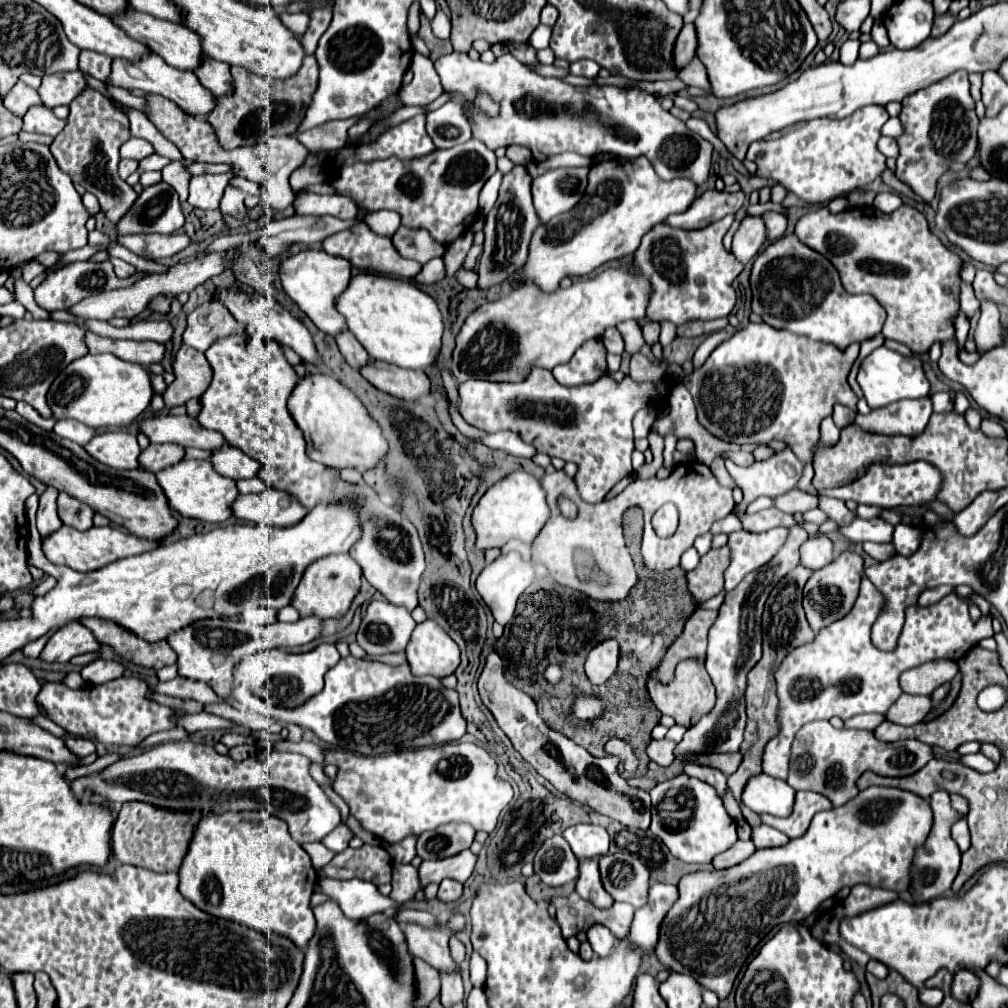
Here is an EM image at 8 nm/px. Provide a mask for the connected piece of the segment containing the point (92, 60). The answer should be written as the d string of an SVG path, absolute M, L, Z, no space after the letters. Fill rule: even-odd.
M81 50L79 56L79 70L91 74L97 80L107 80L111 74L111 58L103 56L103 54L95 54L91 50Z

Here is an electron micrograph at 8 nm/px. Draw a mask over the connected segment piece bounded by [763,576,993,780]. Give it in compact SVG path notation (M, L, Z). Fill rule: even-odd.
M863 576L859 598L853 610L845 618L823 628L811 644L795 648L783 660L783 664L775 674L777 696L781 702L779 706L781 732L765 746L763 754L765 774L781 780L787 778L789 748L795 732L803 724L811 720L831 720L833 716L847 720L867 712L877 712L885 716L889 708L895 704L895 700L901 696L899 674L941 658L957 662L959 658L963 658L963 654L967 654L967 650L975 648L979 640L993 636L991 618L981 618L979 622L973 622L969 616L967 600L959 598L957 594L947 594L943 600L931 606L917 606L917 604L909 606L905 610L905 626L899 636L897 650L881 652L869 638L873 618L879 616L881 606L883 596L881 594L875 596L873 588L869 586L869 580Z

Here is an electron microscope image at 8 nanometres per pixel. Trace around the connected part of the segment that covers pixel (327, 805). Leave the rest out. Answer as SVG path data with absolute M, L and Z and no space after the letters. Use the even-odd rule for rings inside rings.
M177 740L177 742L163 742L149 750L145 750L139 756L131 756L125 760L119 760L115 764L109 764L101 772L93 776L81 776L71 782L71 790L75 796L81 796L81 792L91 792L93 796L99 796L109 802L149 802L161 808L173 808L173 810L199 810L205 808L211 814L221 814L227 810L259 810L265 808L269 814L285 820L289 824L291 836L303 844L303 842L319 842L323 840L337 824L341 824L339 808L325 796L323 788L311 778L309 774L311 760L297 752L277 752L267 750L253 754L245 758L243 762L235 762L229 756L217 754L211 744L195 744L191 740Z

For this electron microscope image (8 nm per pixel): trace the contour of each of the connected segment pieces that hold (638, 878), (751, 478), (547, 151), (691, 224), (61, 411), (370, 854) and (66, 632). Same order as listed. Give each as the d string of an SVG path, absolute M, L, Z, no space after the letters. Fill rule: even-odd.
M627 850L615 854L605 854L599 858L601 882L613 900L627 902L635 908L641 908L647 902L649 874L647 866Z
M791 448L777 452L769 460L747 466L743 470L743 476L737 480L739 488L743 490L740 509L745 510L747 505L759 496L777 498L797 488L803 474L803 466L805 464L793 454Z
M453 52L441 56L435 62L435 70L445 90L459 90L473 100L475 89L480 88L501 104L501 114L497 118L475 114L471 124L473 138L487 142L491 150L511 144L525 146L531 150L535 162L563 152L575 152L587 158L605 152L613 152L621 158L647 156L663 180L683 176L703 184L709 176L711 142L703 140L699 134L695 142L695 134L687 130L679 118L663 110L657 96L643 90L597 84L585 88L571 86L561 78L541 76L527 64L515 60L513 54L499 56L492 64L486 64L471 60L465 52Z
M709 190L705 194L701 194L691 206L689 210L681 212L681 214L671 214L671 218L667 218L665 222L673 228L681 228L681 230L699 230L709 226L711 222L721 220L727 214L735 214L745 202L745 192L733 192L733 194L723 194L717 190Z
M87 354L83 358L73 360L53 380L53 384L49 388L49 394L47 394L47 402L49 402L49 406L51 406L57 420L73 418L73 420L79 420L81 424L85 424L89 428L121 428L121 426L129 426L131 422L135 422L145 412L151 398L153 398L153 390L151 390L151 374L149 374L149 370L135 364L135 362L121 360L115 354Z
M363 844L357 850L347 848L339 852L333 858L333 862L329 862L325 868L319 870L319 874L327 878L337 880L361 878L373 882L375 886L389 884L391 872L393 872L393 858L379 844Z
M71 622L71 626L65 626L63 630L57 630L49 642L45 644L41 658L47 662L69 662L77 654L95 652L99 650L99 642L95 642L95 636L91 630L87 630L79 622Z

